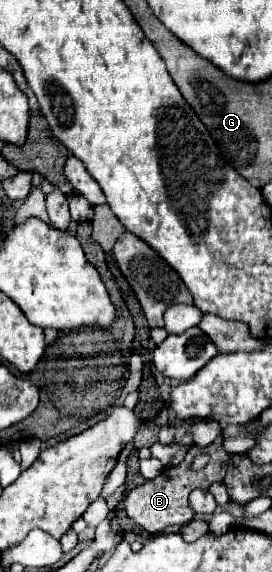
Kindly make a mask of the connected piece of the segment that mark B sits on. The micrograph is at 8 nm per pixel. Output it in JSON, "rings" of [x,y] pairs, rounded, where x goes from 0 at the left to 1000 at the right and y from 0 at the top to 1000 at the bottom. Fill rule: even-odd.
{"rings":[[[813,766],[790,769],[790,776],[776,776],[761,783],[702,780],[695,797],[665,811],[607,818],[570,839],[540,839],[533,846],[489,853],[467,864],[467,871],[460,871],[460,895],[467,895],[467,902],[496,916],[533,923],[548,934],[592,934],[614,920],[673,920],[673,916],[702,913],[717,906],[717,895],[702,892],[702,885],[688,878],[695,860],[717,857],[717,853],[768,853],[783,843],[813,843],[820,832],[827,832],[827,822],[835,822],[835,804],[842,804],[842,794],[820,787]],[[732,794],[761,794],[768,808],[739,822],[702,822],[710,801],[732,797]]]}

